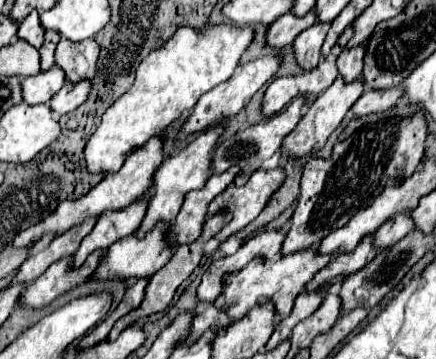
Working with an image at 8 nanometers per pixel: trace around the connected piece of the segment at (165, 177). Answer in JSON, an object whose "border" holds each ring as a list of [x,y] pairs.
{"border":[[[217,126],[217,128],[211,128],[203,134],[199,134],[187,148],[183,148],[179,154],[163,160],[163,164],[157,168],[155,176],[153,176],[153,184],[149,188],[149,204],[147,204],[147,214],[141,222],[141,226],[135,230],[137,238],[143,238],[149,230],[153,230],[153,226],[157,226],[159,222],[163,224],[171,224],[181,206],[183,206],[183,200],[185,200],[185,194],[191,192],[191,190],[197,190],[201,186],[205,186],[207,178],[209,178],[209,172],[211,172],[211,152],[213,152],[213,146],[217,142],[217,138],[221,136],[223,132],[223,126]]]}

